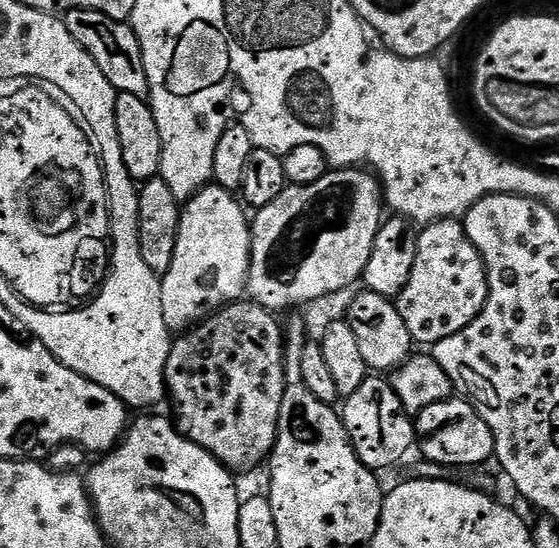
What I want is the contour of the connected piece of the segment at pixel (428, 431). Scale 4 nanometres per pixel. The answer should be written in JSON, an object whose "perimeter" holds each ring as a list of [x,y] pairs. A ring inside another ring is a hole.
{"perimeter":[[[454,396],[443,400],[439,404],[430,404],[427,408],[423,408],[415,415],[415,446],[419,451],[421,449],[420,457],[426,462],[434,462],[436,466],[443,466],[446,468],[452,468],[452,466],[481,466],[485,461],[494,457],[493,452],[493,437],[491,436],[491,428],[487,428],[487,424],[483,420],[483,416],[479,416],[476,406],[472,402],[466,400],[461,396]]]}

